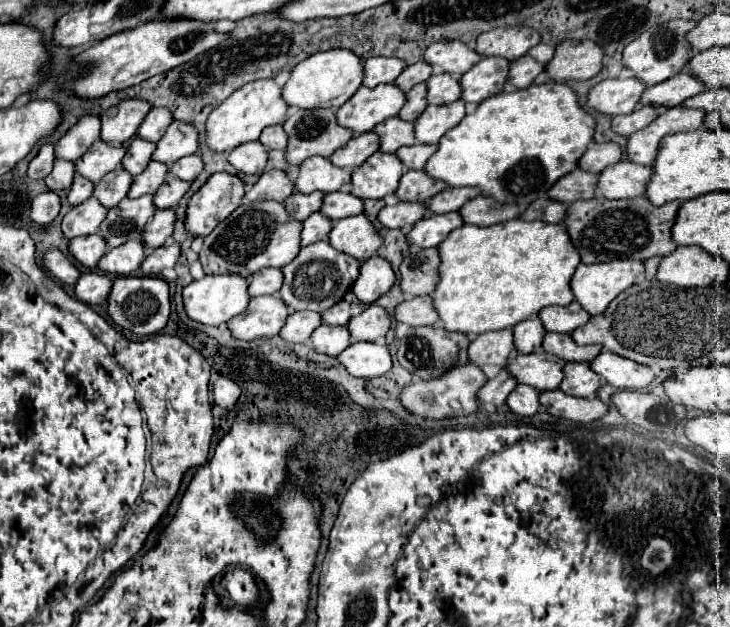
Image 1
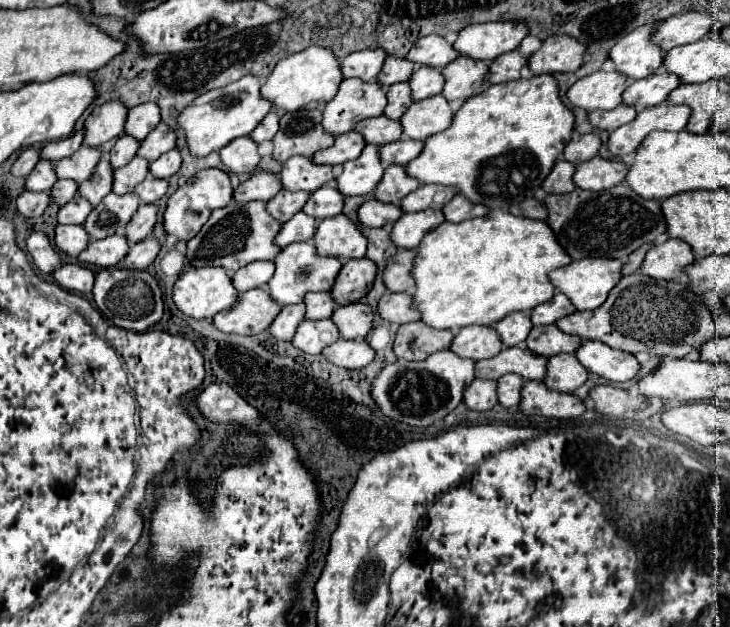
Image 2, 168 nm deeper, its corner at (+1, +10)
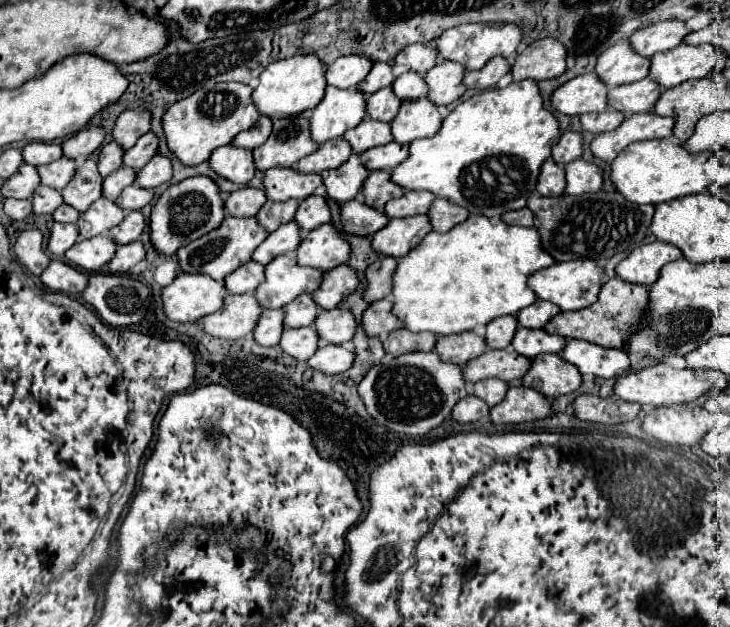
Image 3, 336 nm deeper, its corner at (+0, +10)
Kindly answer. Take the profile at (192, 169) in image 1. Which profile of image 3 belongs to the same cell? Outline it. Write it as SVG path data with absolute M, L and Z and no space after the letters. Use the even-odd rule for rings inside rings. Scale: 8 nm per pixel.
M156 155L152 157L152 161L148 161L136 175L136 183L144 189L154 189L162 183L168 183L172 179L172 163L168 157L164 155Z

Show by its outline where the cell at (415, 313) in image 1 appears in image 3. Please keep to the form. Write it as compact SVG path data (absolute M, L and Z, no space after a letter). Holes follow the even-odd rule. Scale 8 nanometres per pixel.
M380 299L374 301L362 315L362 327L368 335L372 337L388 337L390 331L404 327L404 321L400 321L392 313L392 301L390 299Z

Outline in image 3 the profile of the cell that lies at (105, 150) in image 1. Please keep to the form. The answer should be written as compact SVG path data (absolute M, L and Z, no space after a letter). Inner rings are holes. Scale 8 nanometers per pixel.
M62 157L60 161L40 165L38 173L42 177L42 185L48 185L48 187L54 187L54 189L62 191L64 185L68 185L68 181L76 173L76 161L68 159L68 157Z

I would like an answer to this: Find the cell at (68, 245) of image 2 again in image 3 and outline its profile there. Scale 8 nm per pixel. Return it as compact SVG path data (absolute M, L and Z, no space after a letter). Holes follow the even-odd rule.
M54 223L50 241L48 241L48 253L56 257L64 257L64 253L78 241L78 227L76 225L62 225Z

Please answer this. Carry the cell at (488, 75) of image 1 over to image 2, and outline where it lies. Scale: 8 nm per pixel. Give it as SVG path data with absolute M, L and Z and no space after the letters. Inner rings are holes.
M457 57L443 69L445 87L443 97L447 101L465 101L477 93L483 91L485 75L487 75L487 63L473 61L469 57Z

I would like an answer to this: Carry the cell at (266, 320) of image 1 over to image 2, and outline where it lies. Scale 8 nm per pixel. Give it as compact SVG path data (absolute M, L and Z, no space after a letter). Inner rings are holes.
M251 289L239 293L231 309L217 313L213 325L223 333L257 335L271 325L277 313L279 305L271 299L267 289Z

